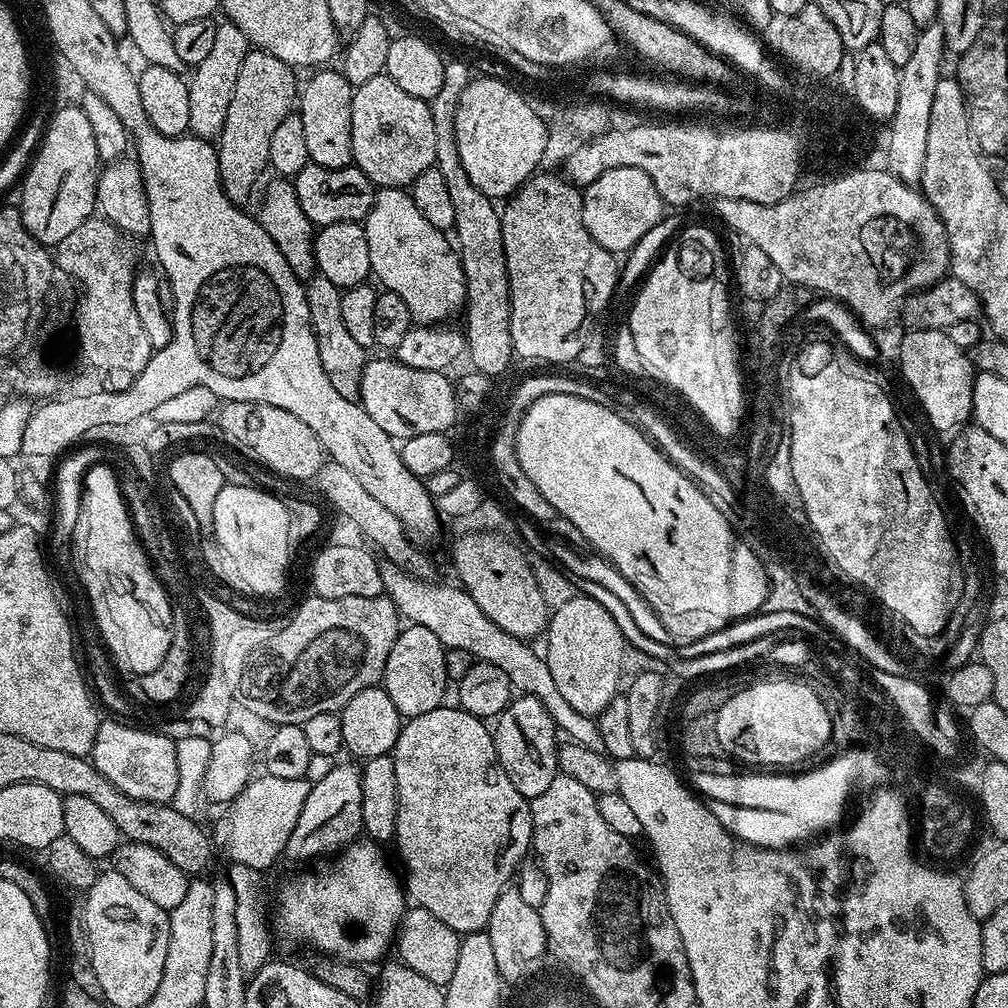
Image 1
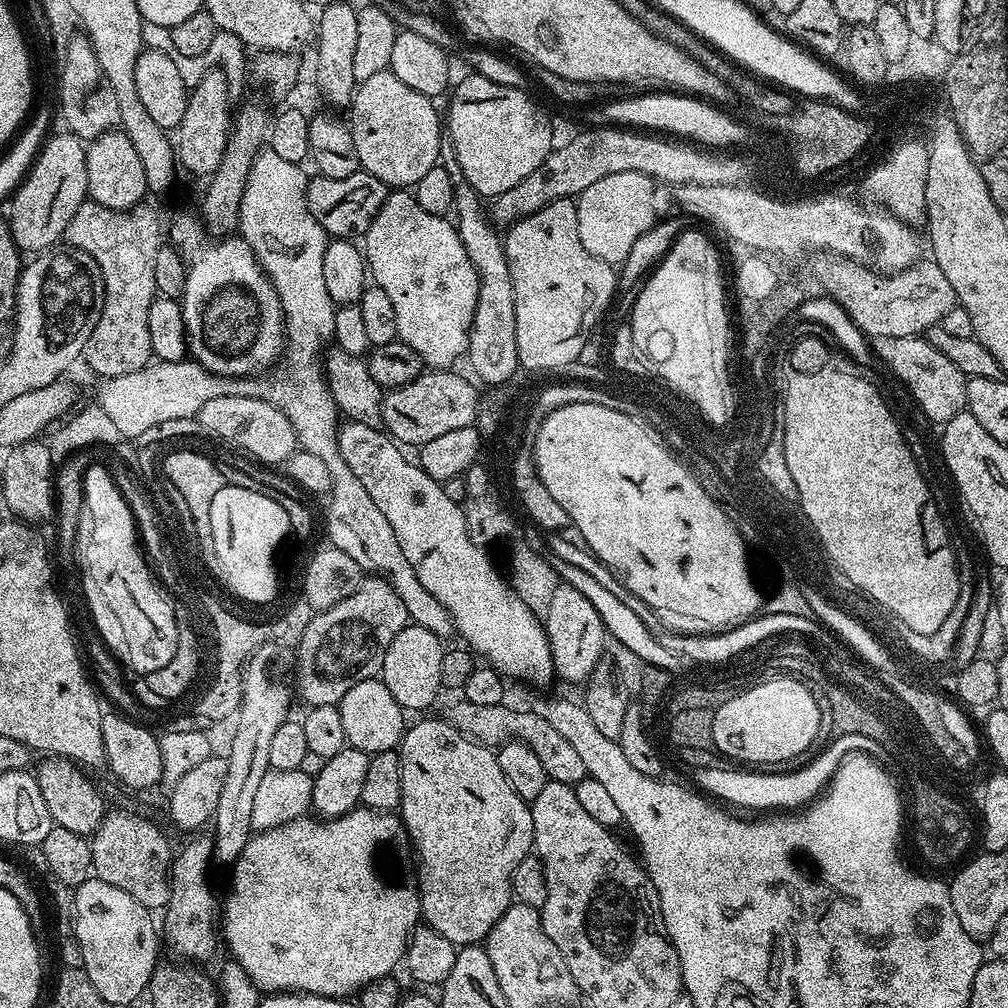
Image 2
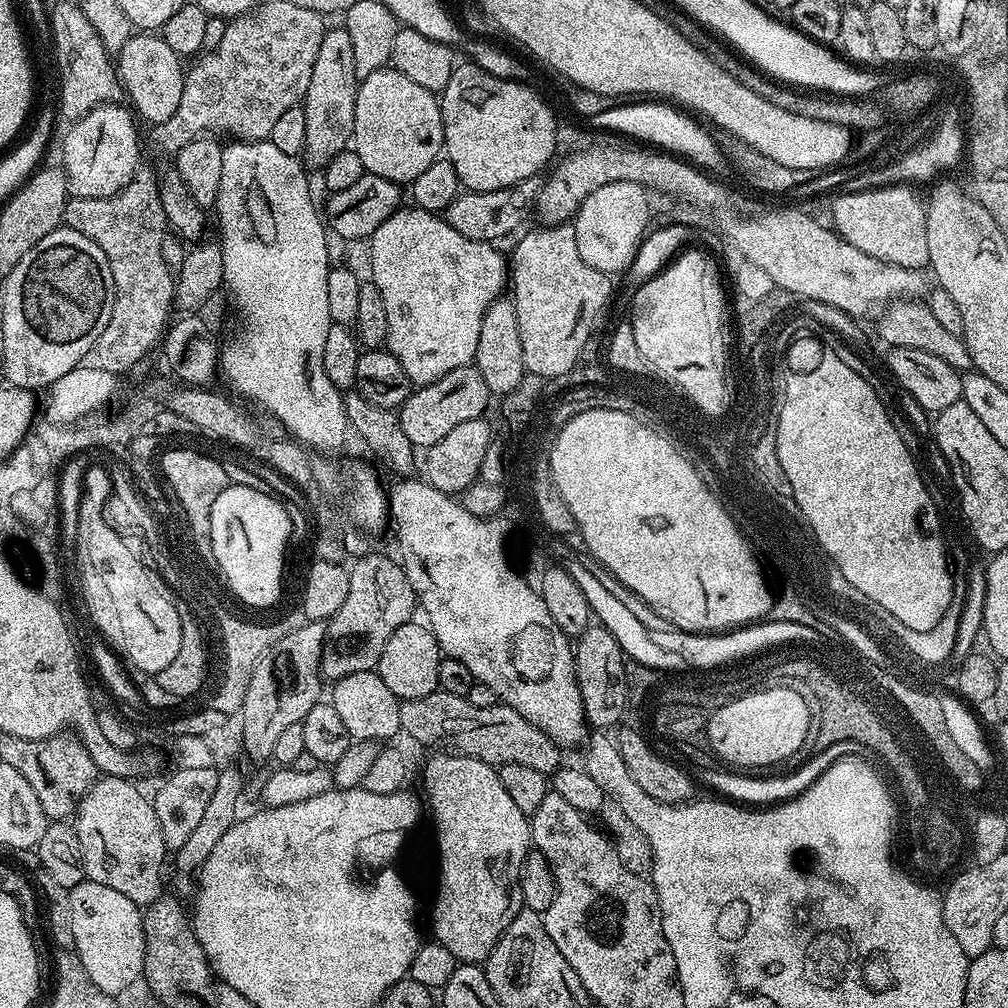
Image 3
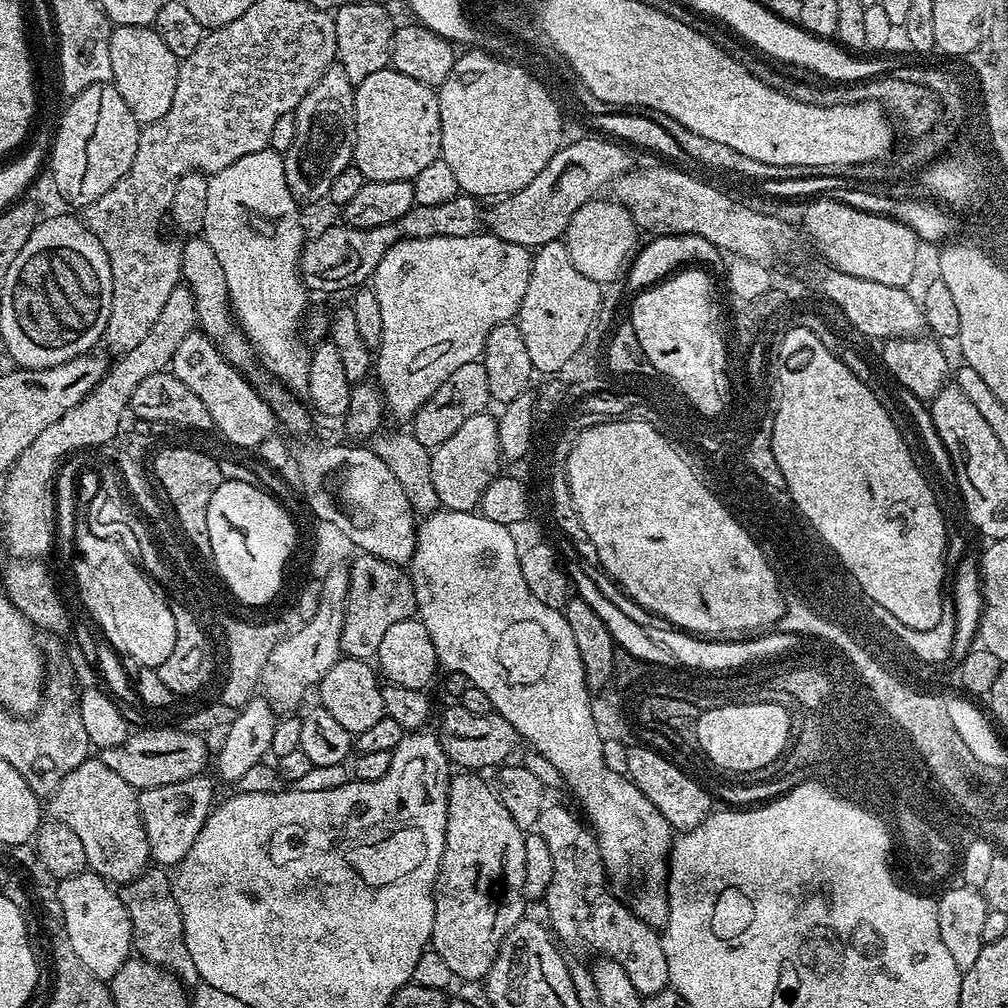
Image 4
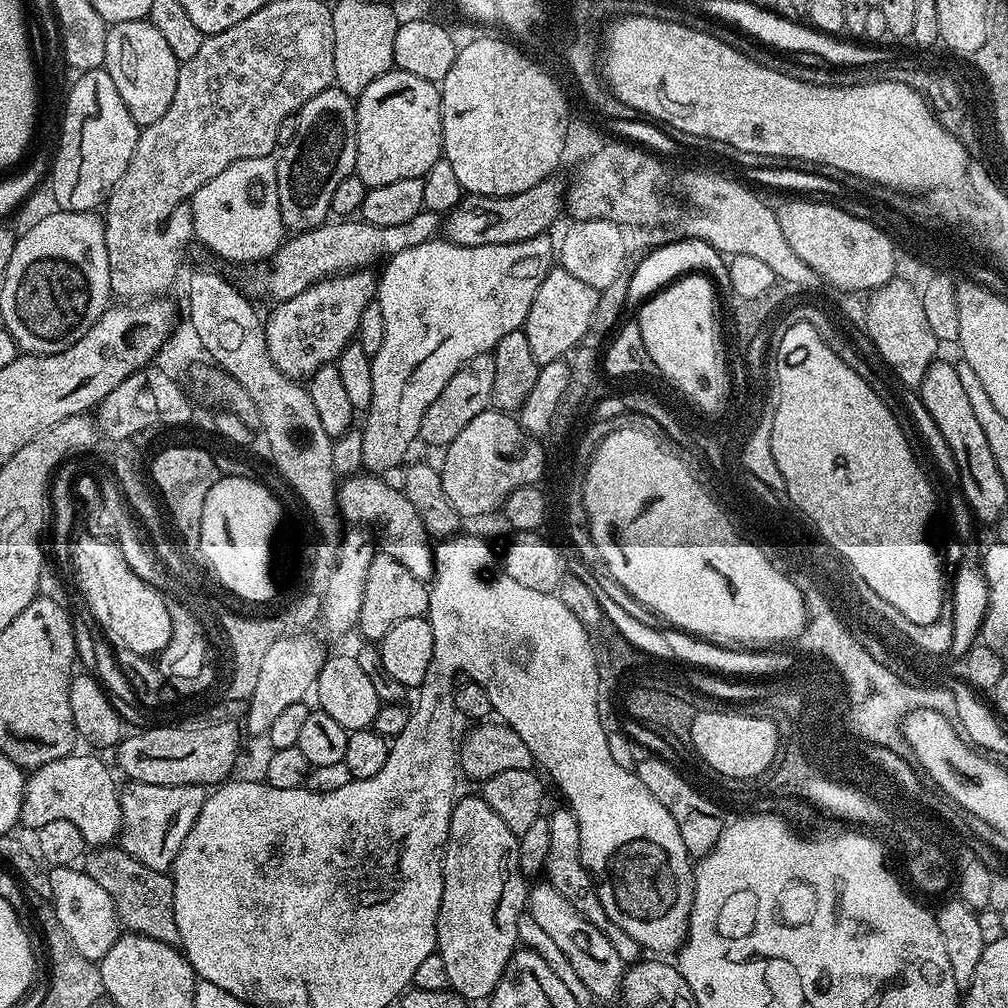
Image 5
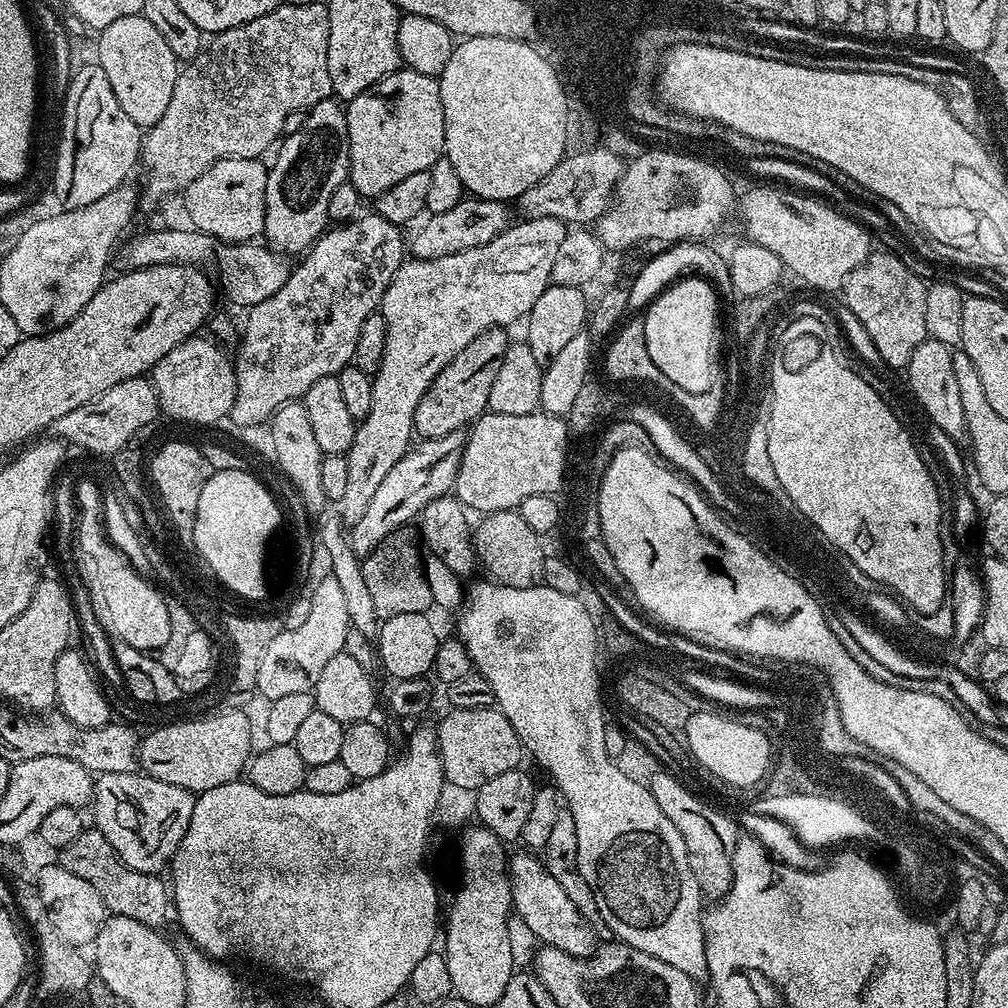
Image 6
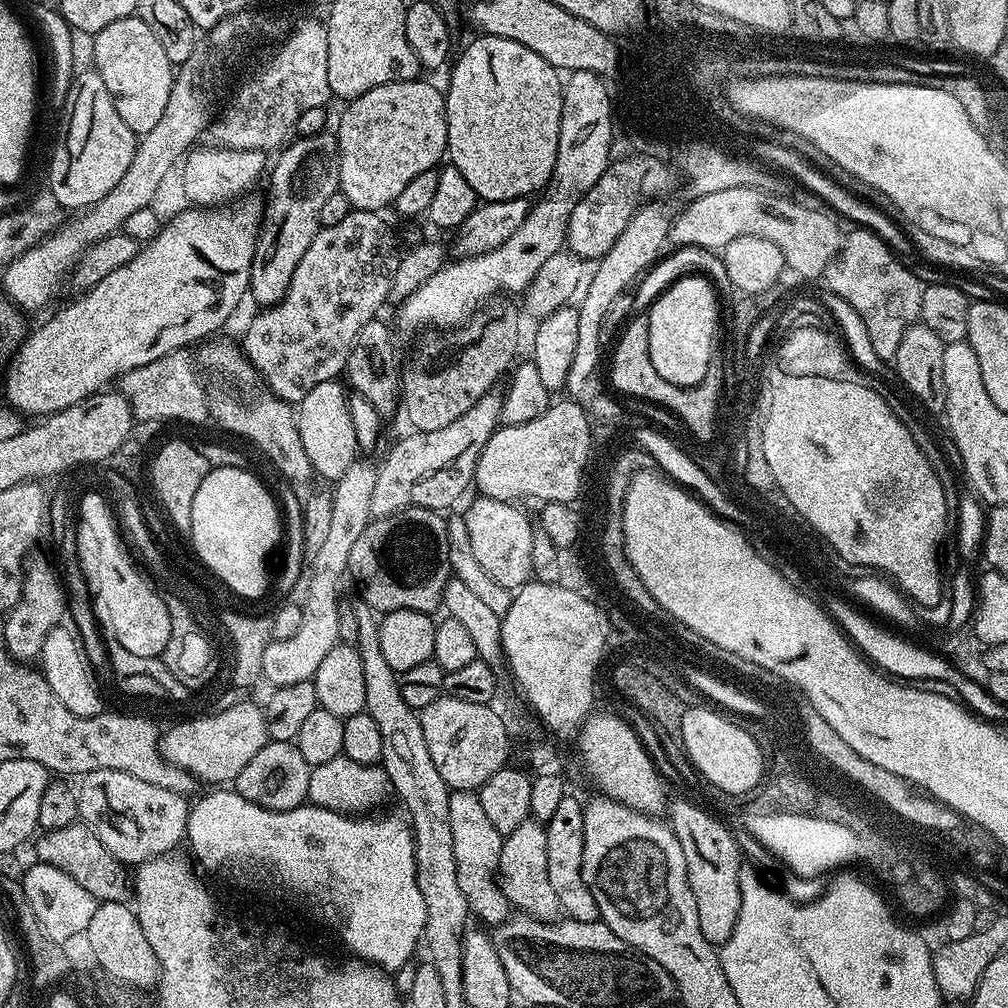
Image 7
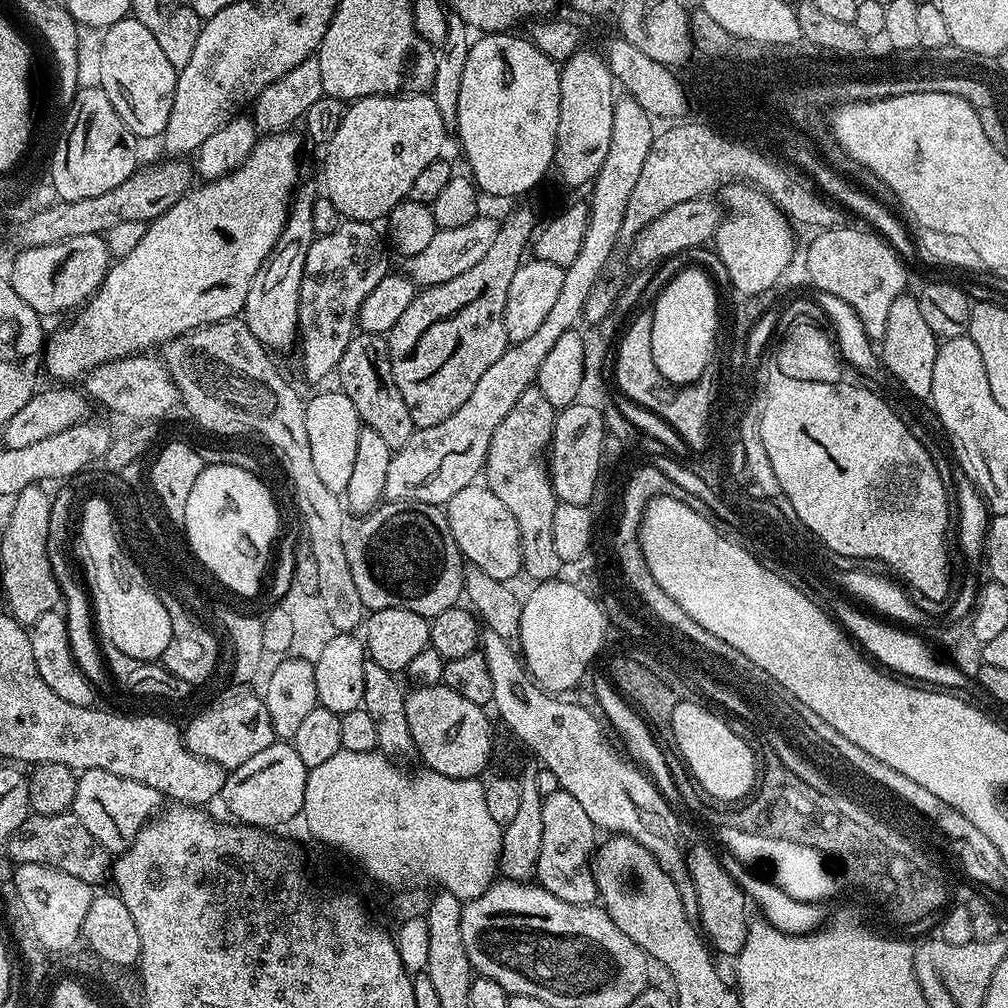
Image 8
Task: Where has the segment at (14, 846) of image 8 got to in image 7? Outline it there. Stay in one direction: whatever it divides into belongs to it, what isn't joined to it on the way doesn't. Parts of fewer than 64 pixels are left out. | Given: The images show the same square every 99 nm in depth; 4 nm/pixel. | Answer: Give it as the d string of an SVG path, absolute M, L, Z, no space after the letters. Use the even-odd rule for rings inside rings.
M77 822L70 826L62 826L62 830L44 832L37 835L35 859L41 864L58 866L62 874L70 874L78 886L90 890L92 897L97 902L125 903L130 896L130 872L129 869L106 846L102 846L102 838L94 834L94 830L83 822ZM40 836L40 837L39 837ZM128 896L128 897L127 897Z

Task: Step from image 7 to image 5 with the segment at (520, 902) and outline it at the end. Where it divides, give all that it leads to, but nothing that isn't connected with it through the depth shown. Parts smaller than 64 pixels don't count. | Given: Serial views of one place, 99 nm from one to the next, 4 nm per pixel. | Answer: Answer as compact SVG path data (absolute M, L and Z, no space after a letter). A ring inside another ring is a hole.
M547 882L535 884L528 889L527 915L532 916L534 922L538 922L541 927L542 934L547 934L562 949L562 954L566 954L570 966L574 966L578 978L582 978L582 983L586 990L590 990L593 998L597 1001L615 1001L619 997L620 984L624 980L626 962L618 954L618 950L614 950L610 938L606 938L604 929L590 923L571 902L562 898L562 894L558 894L554 885Z

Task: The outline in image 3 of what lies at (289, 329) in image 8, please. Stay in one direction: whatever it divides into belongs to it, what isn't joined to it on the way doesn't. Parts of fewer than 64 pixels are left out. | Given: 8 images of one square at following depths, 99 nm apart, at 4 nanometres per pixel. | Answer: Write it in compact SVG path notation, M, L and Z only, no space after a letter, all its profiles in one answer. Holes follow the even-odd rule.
M342 26L329 27L322 38L322 46L318 46L318 58L314 58L310 86L302 101L306 114L306 136L302 156L309 165L312 163L316 170L323 169L324 165L330 162L330 158L334 158L351 145L357 87L354 50L350 46L348 32Z

